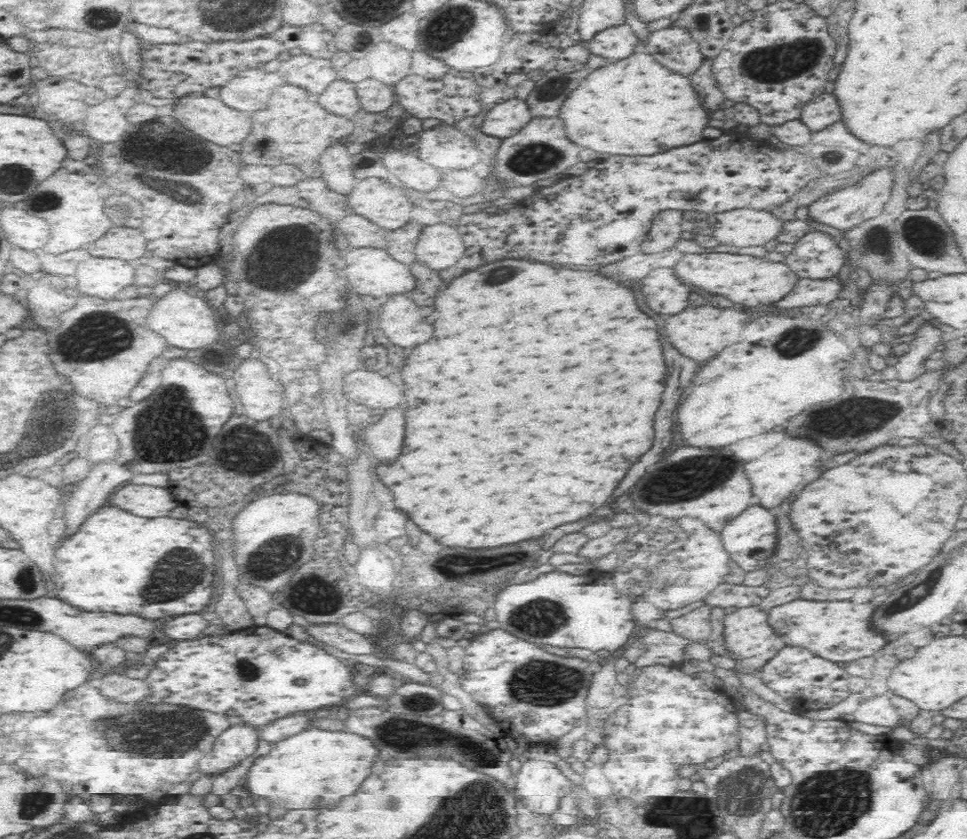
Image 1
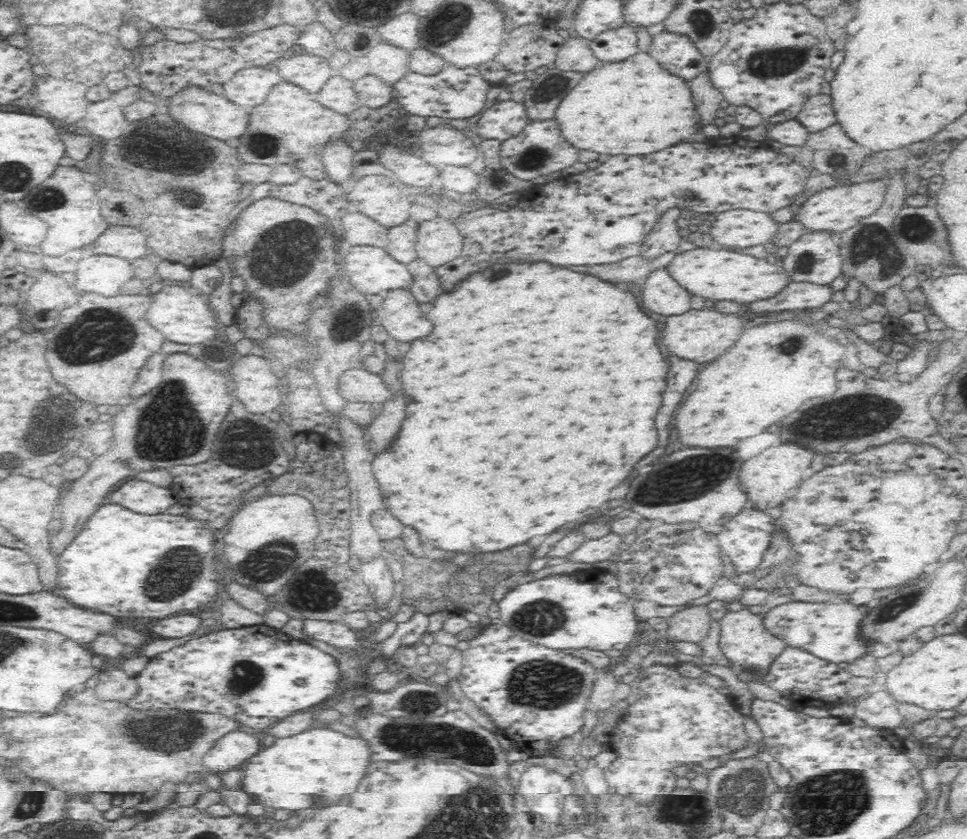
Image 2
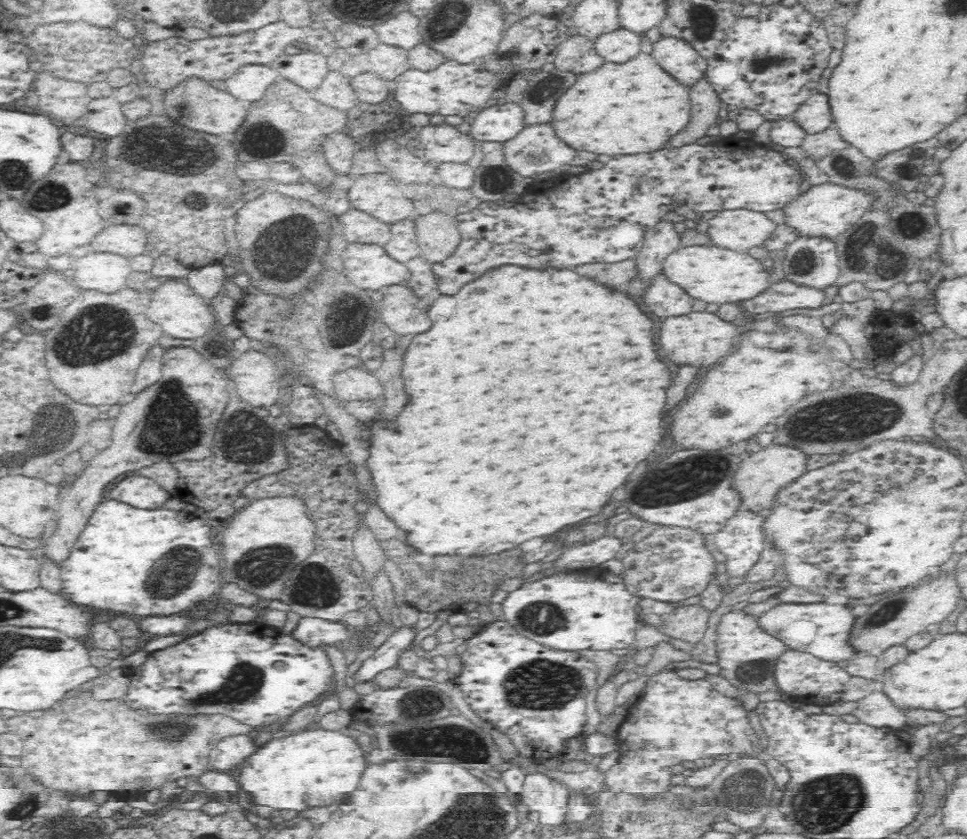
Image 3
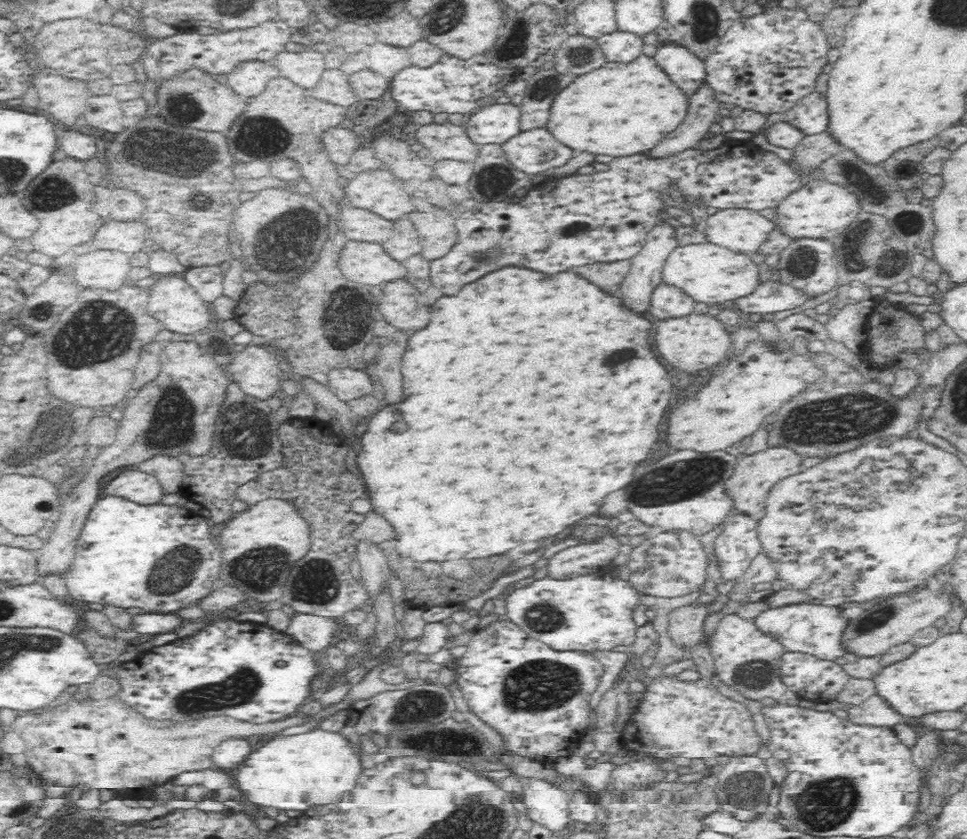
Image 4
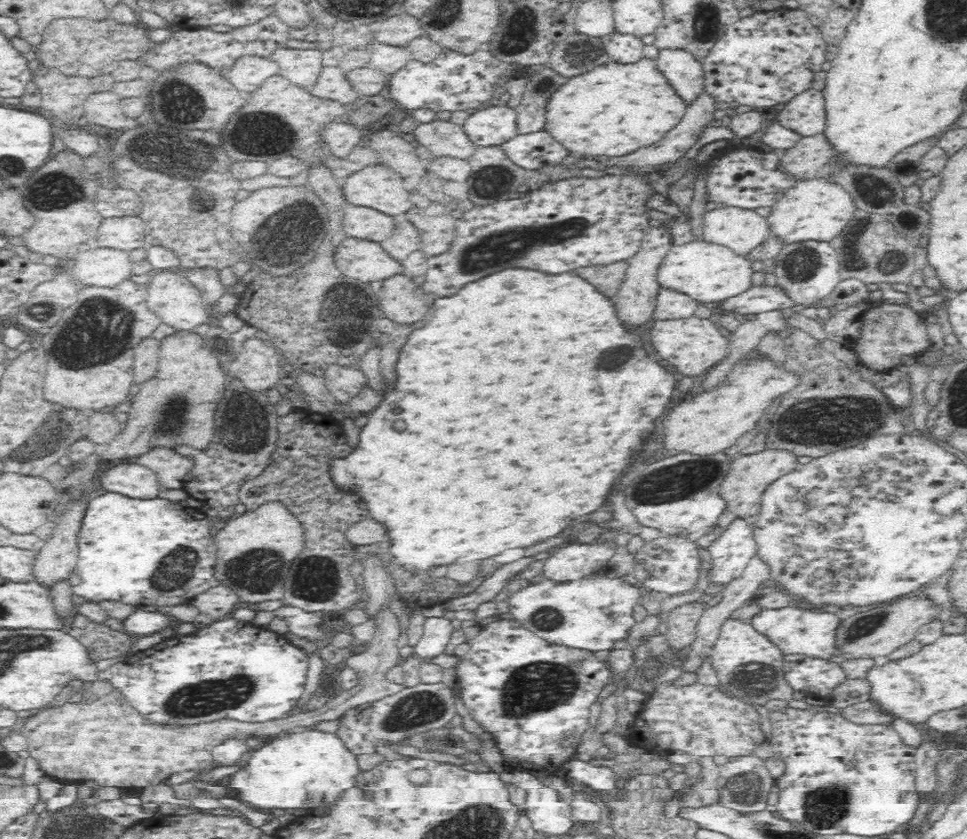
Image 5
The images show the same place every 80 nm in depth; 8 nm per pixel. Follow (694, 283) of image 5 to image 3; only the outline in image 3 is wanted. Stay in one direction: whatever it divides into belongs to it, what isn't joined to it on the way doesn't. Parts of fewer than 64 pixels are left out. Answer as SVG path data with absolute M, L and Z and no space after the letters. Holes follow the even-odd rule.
M691 241L686 246L670 253L659 268L670 280L682 286L690 296L700 298L704 302L742 302L756 298L758 294L766 292L776 280L780 281L780 271L764 268L760 260L756 260L748 252L738 252L718 247L714 244L701 244Z

